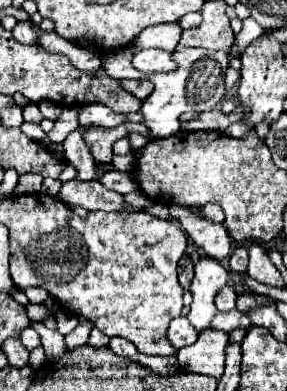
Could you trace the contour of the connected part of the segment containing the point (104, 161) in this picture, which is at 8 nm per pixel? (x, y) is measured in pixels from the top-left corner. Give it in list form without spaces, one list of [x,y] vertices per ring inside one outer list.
[[[122,123],[120,127],[114,129],[104,129],[104,127],[88,127],[86,129],[86,143],[90,145],[90,151],[96,159],[96,179],[100,179],[106,169],[100,165],[110,165],[112,163],[112,145],[122,139],[128,137],[130,133],[139,133],[148,139],[152,139],[148,128],[140,123]]]

